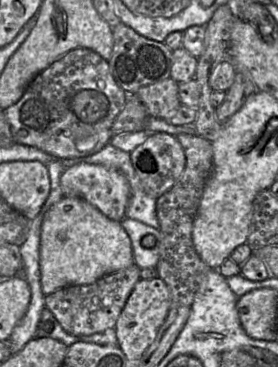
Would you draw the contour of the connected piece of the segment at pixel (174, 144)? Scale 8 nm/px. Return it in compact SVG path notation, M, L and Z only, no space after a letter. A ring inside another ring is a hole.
M150 133L147 140L130 153L132 166L144 192L157 199L178 181L186 157L175 136L167 133Z

